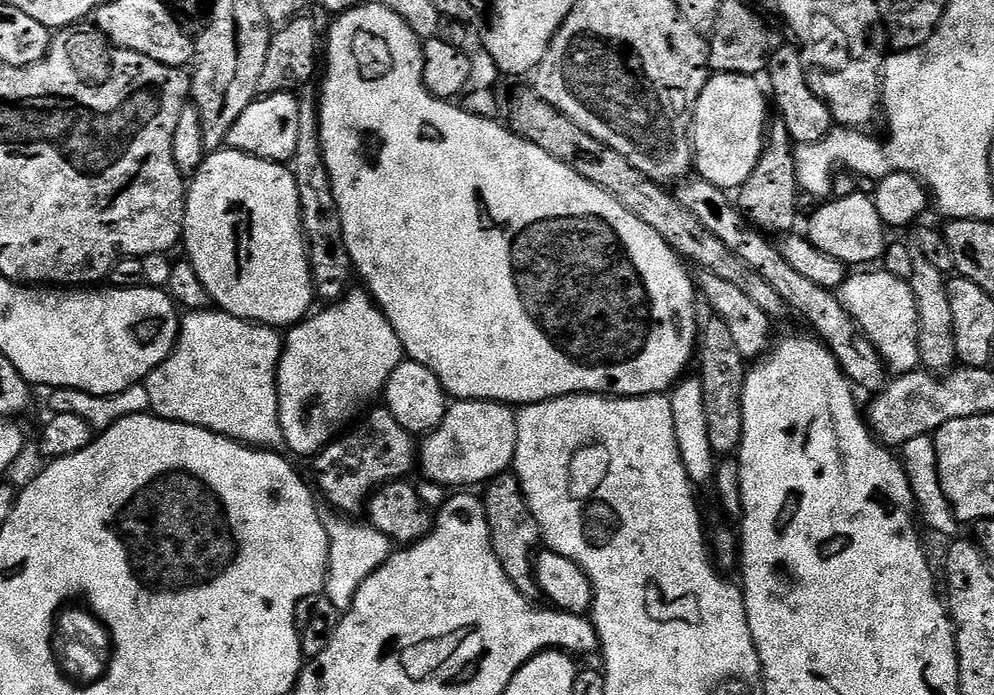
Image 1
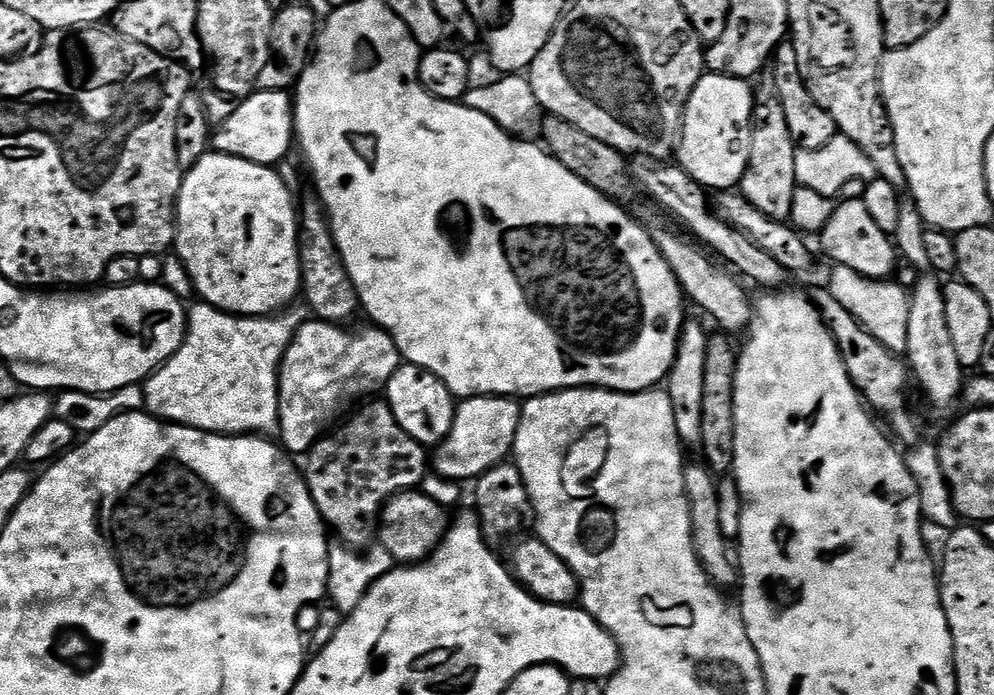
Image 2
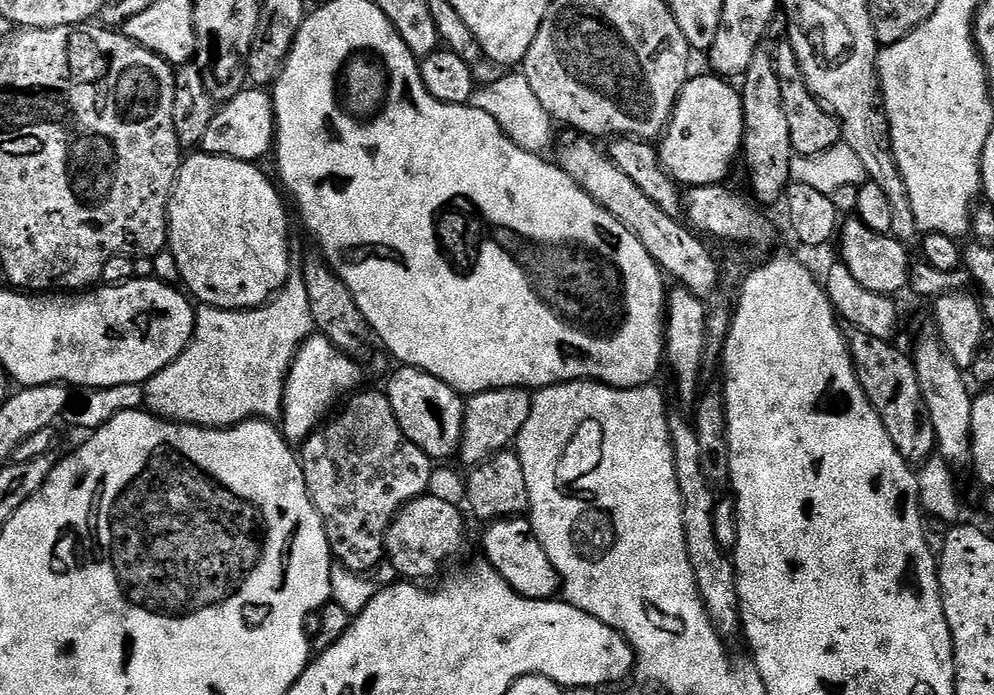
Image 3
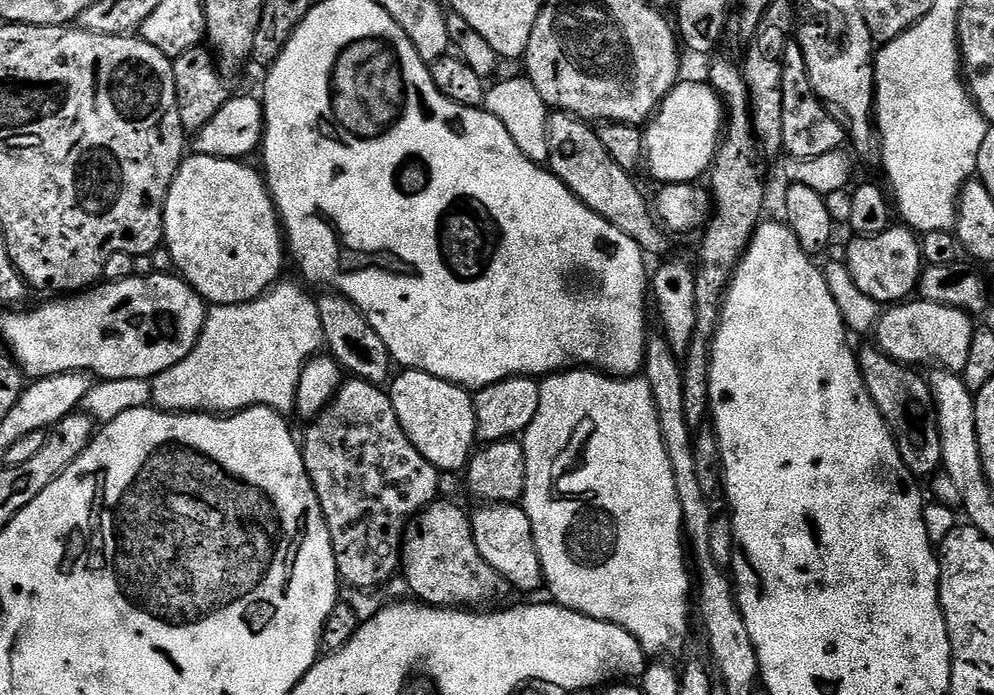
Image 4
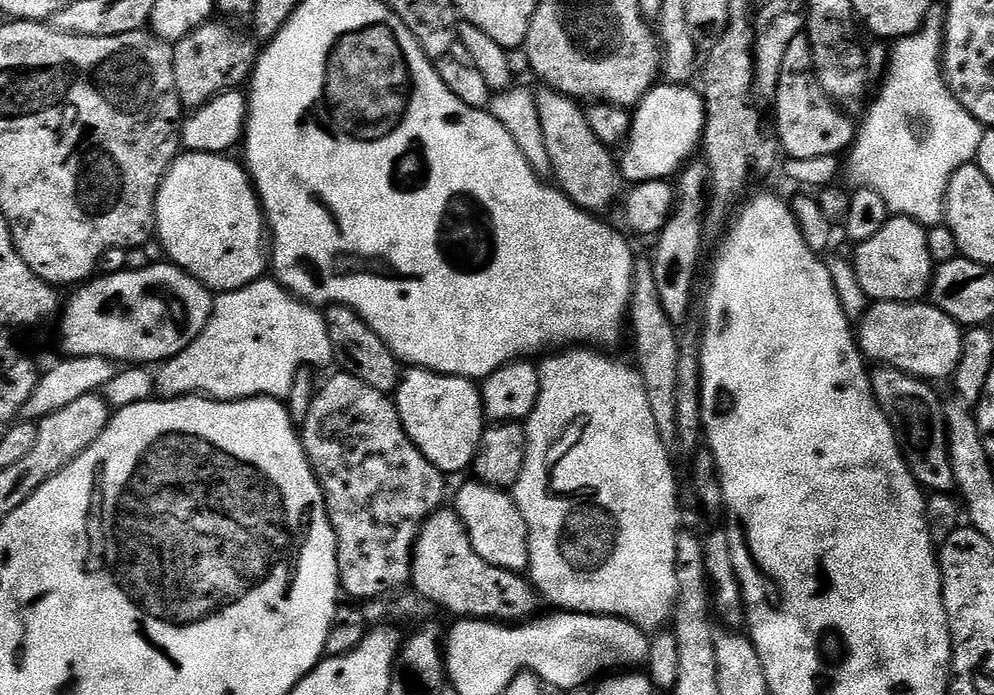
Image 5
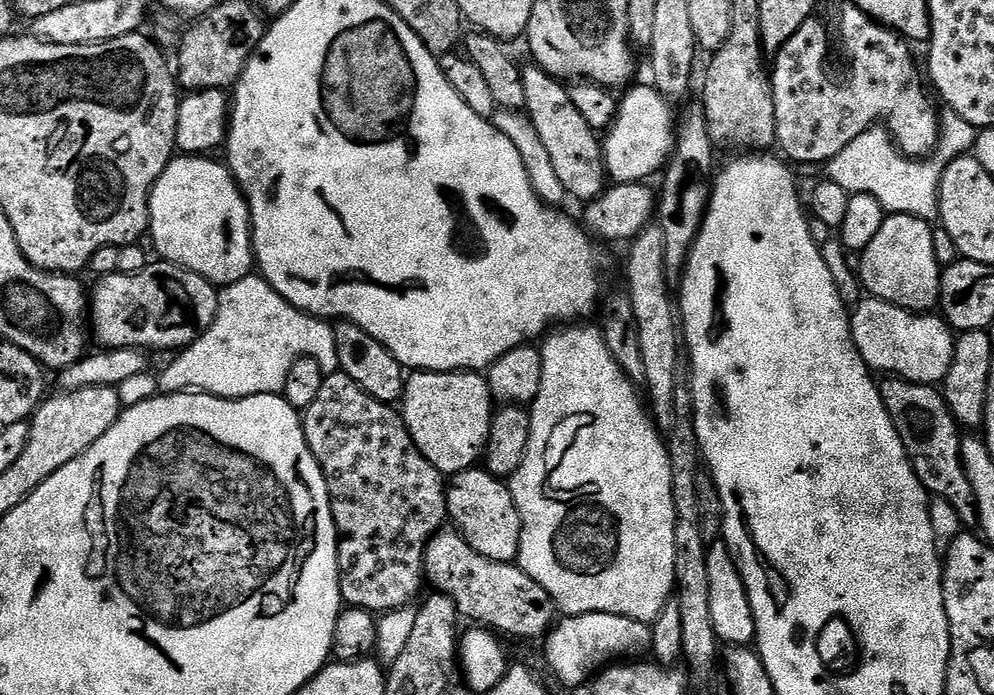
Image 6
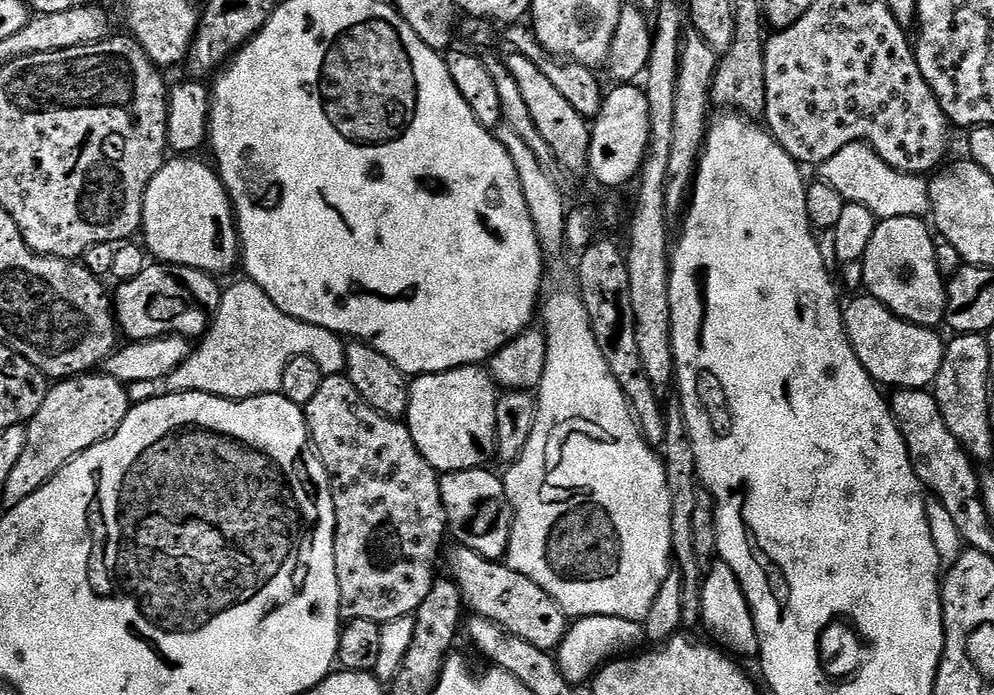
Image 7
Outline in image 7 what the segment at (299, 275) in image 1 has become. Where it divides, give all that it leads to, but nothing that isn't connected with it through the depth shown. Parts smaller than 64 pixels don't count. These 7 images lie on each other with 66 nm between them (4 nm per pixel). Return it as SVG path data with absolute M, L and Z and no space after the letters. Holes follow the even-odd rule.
M172 158L164 163L162 170L154 174L144 195L144 223L146 249L157 261L177 264L183 268L196 268L200 272L217 274L237 267L240 260L240 235L236 233L236 213L232 210L232 200L220 181L220 173L215 167L203 164L200 158Z

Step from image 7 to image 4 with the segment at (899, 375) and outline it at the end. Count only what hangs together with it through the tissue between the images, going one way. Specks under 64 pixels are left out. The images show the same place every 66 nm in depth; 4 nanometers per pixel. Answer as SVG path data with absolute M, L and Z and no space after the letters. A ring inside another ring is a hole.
M912 298L907 302L897 302L885 307L881 311L880 319L876 321L874 329L874 337L876 336L874 344L881 352L894 358L900 364L909 366L932 364L928 366L939 366L948 369L949 372L960 374L966 366L966 358L970 356L970 342L974 342L974 334L977 330L977 325L972 324L972 320L973 317L963 308L951 308L942 306L938 302Z

